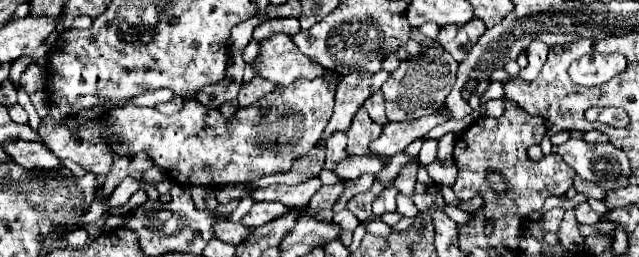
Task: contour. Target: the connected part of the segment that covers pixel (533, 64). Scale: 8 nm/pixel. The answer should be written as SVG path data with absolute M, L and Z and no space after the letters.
M533 40L527 48L527 54L529 54L529 64L519 72L519 76L523 80L535 80L537 74L541 72L541 66L545 64L545 60L549 56L549 46L539 40Z

